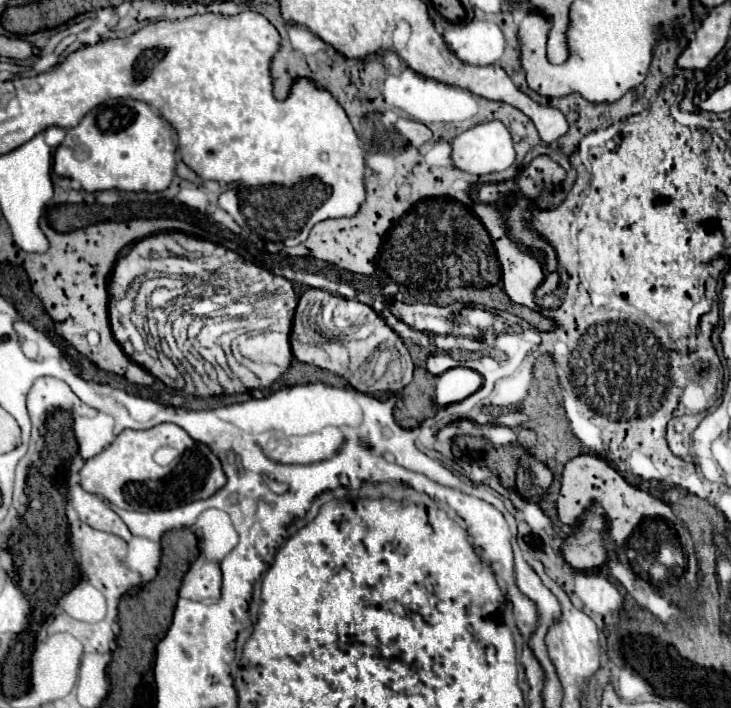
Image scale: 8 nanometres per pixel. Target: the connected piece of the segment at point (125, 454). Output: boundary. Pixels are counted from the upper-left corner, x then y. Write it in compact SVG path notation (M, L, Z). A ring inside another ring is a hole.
M158 424L150 430L124 430L118 438L94 458L86 460L80 470L80 484L84 490L98 494L124 510L168 510L194 500L212 496L226 484L226 474L218 456L202 442L190 438L190 434L176 424ZM160 448L178 450L178 460L168 466L160 466L154 460Z

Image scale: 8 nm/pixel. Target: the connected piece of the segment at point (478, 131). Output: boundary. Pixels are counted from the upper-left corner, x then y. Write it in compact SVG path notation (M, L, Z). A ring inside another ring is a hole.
M500 120L478 124L452 140L452 162L456 168L470 174L492 174L510 168L516 162L516 148L508 128Z

